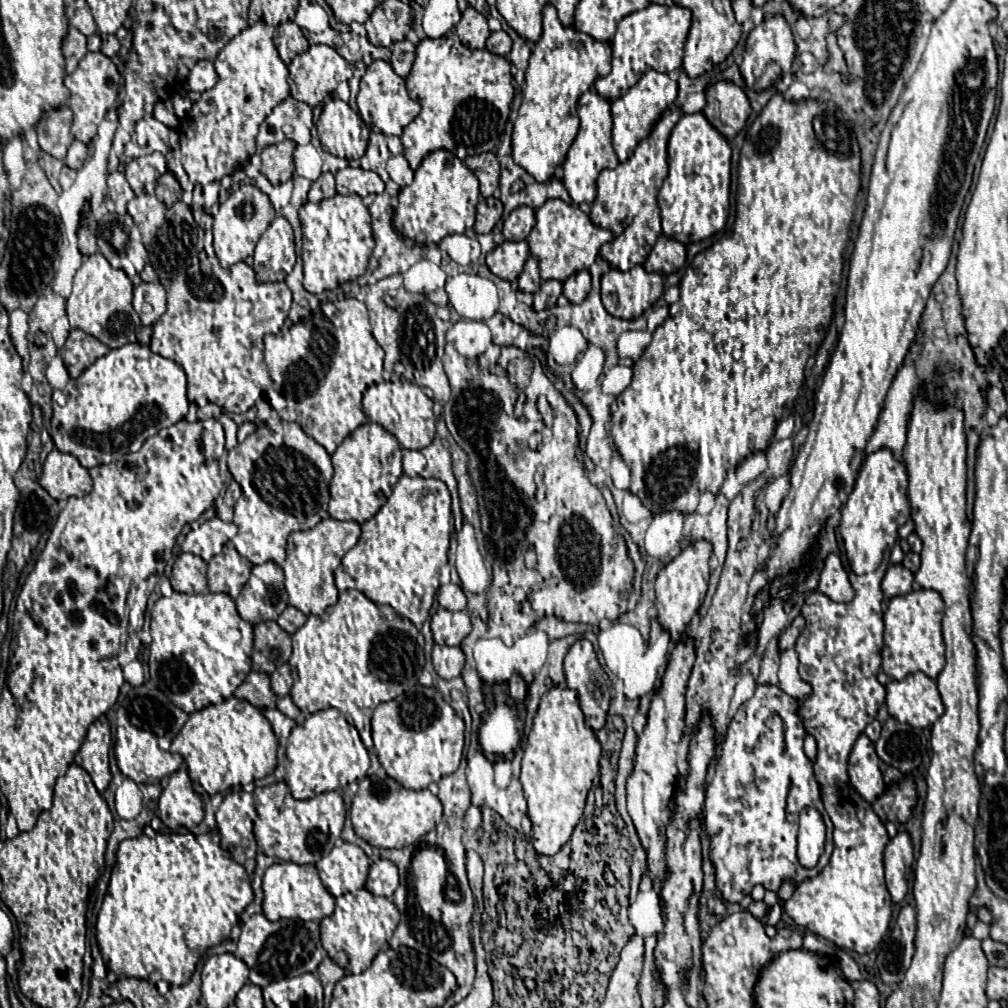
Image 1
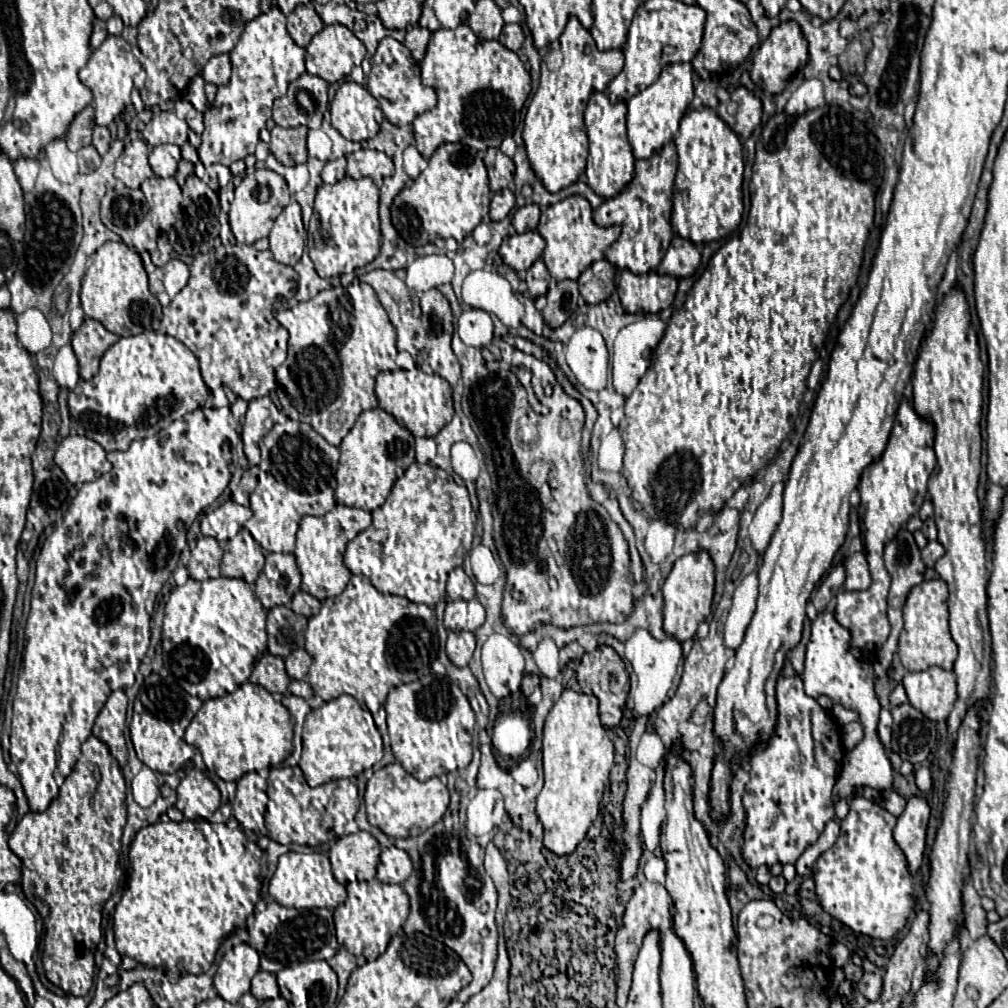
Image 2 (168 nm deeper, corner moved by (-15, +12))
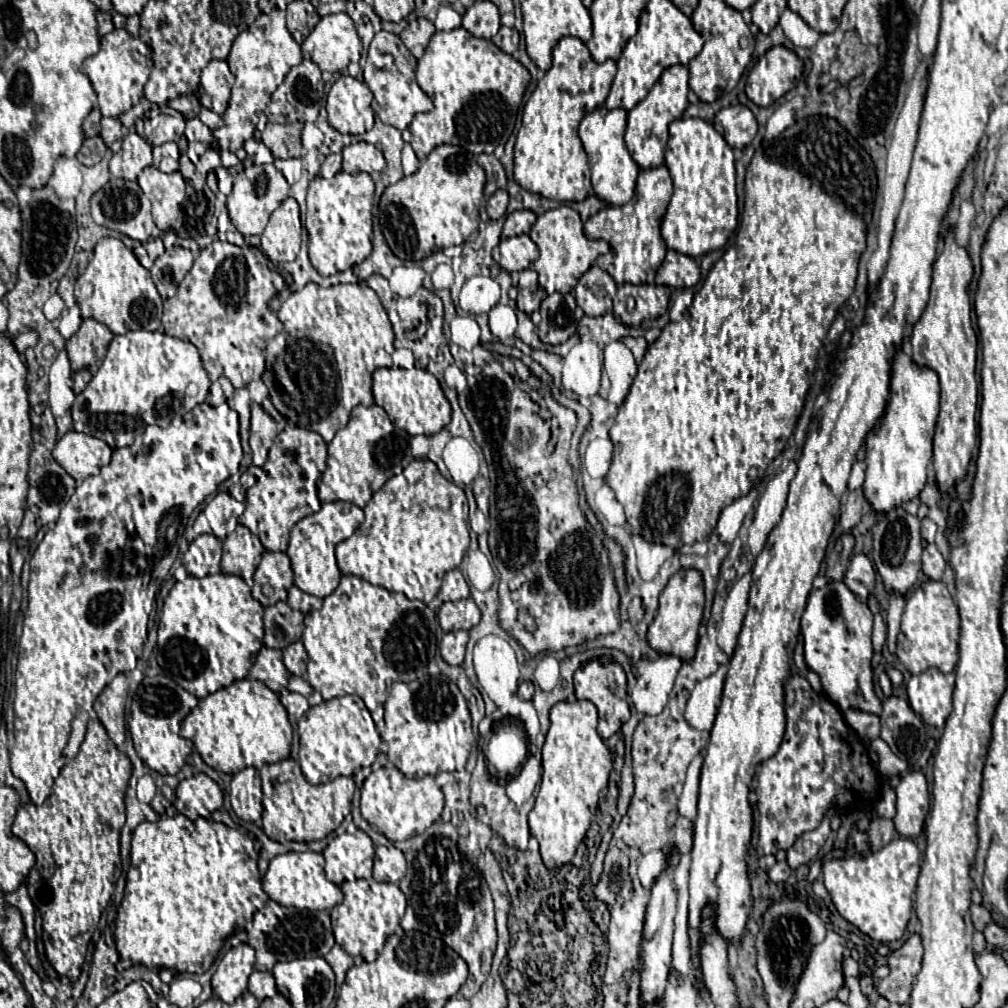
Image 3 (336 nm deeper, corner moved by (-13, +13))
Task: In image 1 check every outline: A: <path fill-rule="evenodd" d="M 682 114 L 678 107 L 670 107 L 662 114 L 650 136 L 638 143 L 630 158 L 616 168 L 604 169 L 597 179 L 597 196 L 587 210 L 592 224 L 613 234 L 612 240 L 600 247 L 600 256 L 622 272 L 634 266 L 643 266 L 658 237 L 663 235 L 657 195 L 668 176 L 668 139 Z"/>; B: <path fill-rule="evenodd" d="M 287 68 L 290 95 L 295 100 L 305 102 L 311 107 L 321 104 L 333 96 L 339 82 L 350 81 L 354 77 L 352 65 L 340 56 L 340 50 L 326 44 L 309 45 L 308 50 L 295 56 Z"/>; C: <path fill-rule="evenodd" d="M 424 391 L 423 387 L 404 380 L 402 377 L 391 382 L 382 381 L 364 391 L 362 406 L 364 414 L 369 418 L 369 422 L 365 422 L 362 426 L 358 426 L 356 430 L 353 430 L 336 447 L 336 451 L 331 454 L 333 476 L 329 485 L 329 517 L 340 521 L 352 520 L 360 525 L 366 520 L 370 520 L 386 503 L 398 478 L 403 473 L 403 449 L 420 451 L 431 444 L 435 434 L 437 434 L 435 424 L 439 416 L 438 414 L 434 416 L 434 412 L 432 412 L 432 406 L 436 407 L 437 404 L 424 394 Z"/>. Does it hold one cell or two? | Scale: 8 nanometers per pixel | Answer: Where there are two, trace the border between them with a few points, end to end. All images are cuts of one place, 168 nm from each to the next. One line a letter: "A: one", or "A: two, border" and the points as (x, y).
A: one
B: one
C: two, border (369, 421), (375, 421), (387, 429), (403, 448)

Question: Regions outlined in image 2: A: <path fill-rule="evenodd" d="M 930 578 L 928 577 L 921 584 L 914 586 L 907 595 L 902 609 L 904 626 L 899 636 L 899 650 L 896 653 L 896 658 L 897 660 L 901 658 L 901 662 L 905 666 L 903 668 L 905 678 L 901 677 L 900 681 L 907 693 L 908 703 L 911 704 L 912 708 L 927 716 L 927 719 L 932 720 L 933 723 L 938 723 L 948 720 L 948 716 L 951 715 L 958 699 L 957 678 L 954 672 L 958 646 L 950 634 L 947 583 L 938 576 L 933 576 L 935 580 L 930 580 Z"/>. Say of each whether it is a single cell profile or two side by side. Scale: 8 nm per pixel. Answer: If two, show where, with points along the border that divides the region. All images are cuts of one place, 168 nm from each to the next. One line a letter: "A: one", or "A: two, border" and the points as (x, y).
A: two, border (905, 671), (922, 670), (933, 664), (953, 671)

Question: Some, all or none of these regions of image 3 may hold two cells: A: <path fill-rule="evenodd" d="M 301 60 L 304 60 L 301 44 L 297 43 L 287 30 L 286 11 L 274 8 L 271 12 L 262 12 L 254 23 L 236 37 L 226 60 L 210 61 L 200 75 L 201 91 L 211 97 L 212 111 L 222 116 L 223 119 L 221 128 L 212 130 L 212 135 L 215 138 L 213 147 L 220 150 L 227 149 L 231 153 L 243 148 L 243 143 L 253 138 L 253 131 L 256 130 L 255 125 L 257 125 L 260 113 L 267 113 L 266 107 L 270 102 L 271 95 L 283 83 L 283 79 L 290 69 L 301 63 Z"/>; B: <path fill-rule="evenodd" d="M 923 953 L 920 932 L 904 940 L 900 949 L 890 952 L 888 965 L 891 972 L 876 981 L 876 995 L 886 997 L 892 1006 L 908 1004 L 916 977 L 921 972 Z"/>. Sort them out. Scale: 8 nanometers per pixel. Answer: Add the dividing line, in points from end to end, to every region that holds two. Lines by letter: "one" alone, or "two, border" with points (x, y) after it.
A: two, border (226, 60), (234, 80), (225, 112), (221, 115)
B: one

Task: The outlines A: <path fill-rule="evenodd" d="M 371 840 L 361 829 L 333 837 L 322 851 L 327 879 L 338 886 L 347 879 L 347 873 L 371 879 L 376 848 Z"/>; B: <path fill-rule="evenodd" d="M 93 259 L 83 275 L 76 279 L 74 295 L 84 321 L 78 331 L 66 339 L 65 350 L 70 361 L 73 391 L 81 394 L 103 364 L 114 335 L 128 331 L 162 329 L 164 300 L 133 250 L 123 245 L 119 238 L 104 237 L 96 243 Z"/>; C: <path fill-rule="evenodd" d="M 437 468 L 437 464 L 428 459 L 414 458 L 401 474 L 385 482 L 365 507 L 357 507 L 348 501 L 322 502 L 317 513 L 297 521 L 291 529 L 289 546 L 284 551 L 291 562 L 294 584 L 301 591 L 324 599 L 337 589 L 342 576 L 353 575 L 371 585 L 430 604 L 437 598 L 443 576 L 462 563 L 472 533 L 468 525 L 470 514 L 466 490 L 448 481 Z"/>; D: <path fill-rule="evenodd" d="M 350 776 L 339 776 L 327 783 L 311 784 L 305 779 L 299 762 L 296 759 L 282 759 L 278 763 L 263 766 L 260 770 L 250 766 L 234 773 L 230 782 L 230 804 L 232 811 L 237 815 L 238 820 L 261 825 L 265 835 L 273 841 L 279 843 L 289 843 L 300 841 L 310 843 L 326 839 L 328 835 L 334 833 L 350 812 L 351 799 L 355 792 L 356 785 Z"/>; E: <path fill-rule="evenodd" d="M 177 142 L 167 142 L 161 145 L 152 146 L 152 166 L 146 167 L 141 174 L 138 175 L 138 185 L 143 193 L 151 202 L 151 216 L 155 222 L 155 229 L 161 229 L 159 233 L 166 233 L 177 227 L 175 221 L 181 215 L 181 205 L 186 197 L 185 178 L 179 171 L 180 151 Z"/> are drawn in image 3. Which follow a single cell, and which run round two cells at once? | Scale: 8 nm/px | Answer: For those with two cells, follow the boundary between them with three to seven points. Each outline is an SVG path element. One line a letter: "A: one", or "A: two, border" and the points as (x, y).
A: one
B: two, border (84, 320), (87, 317), (94, 318), (102, 322), (114, 334)
C: two, border (362, 507), (363, 520), (349, 536), (341, 540), (334, 547), (336, 565), (342, 575)
D: two, border (259, 770), (258, 777), (262, 793), (260, 823)
E: two, border (151, 166), (167, 173), (174, 170), (178, 171)

